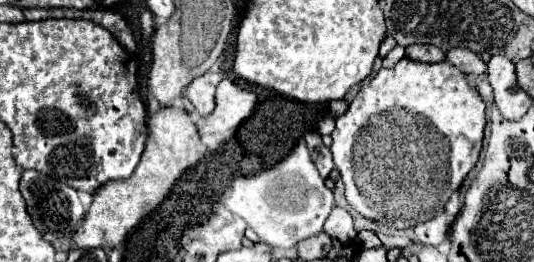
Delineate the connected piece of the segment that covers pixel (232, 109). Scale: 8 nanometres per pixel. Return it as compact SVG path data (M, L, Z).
M224 78L216 92L216 110L210 118L196 122L202 136L234 130L242 120L253 114L258 102L257 95L236 86L230 78Z

